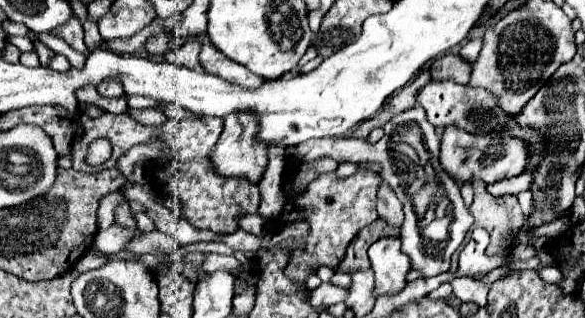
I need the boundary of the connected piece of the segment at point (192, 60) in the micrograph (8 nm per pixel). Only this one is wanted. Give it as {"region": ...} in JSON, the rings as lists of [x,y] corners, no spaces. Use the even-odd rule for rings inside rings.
{"region":[[[188,41],[186,45],[182,45],[182,51],[176,51],[176,55],[180,53],[180,65],[184,65],[184,67],[190,67],[190,69],[194,69],[194,71],[202,71],[202,67],[200,67],[200,63],[198,63],[198,45],[196,43],[192,43],[192,41]]]}

